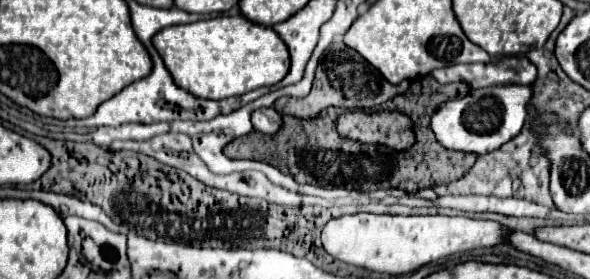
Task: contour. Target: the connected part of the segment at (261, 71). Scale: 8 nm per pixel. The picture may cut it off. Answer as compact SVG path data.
M218 16L192 24L168 26L160 30L156 38L152 38L152 44L156 46L168 72L172 74L172 80L176 80L176 86L188 90L198 98L224 100L230 96L242 96L254 88L278 84L290 70L290 54L278 34L268 26L248 22L244 16Z

